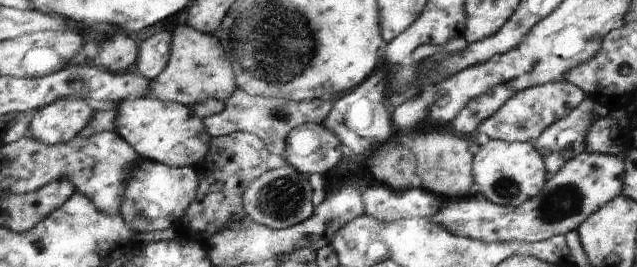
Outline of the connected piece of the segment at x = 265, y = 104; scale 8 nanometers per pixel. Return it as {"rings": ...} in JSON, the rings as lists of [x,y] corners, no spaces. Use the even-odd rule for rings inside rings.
{"rings":[[[237,88],[227,100],[224,100],[224,103],[225,108],[219,114],[203,119],[207,133],[211,137],[221,137],[236,132],[255,134],[266,142],[278,159],[281,159],[284,153],[284,144],[289,140],[290,133],[298,126],[307,123],[322,124],[333,109],[334,98],[324,97],[309,100],[309,102],[295,102],[276,98],[257,98],[255,95],[247,94],[247,91]]]}

